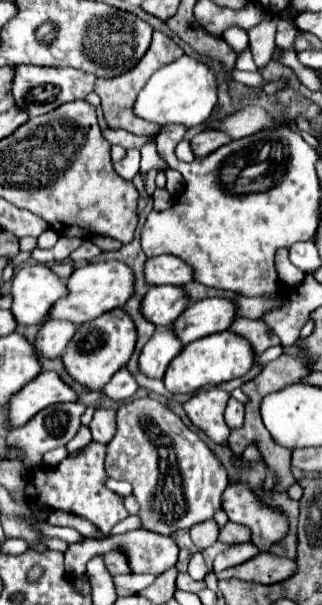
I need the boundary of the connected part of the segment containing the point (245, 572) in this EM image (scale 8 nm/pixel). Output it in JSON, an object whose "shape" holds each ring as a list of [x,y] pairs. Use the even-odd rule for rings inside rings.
{"shape":[[[259,553],[257,557],[229,567],[225,571],[217,573],[217,579],[243,579],[243,581],[253,581],[253,583],[261,583],[261,585],[273,585],[273,583],[281,583],[289,577],[293,577],[297,571],[297,563],[293,559],[287,557],[277,557],[271,553]]]}

